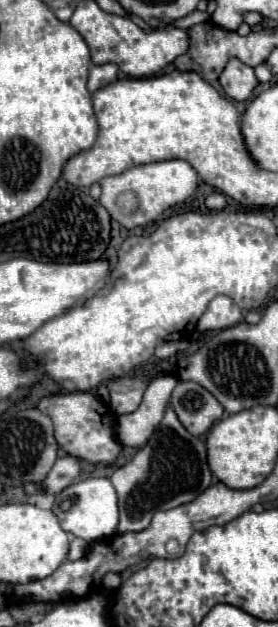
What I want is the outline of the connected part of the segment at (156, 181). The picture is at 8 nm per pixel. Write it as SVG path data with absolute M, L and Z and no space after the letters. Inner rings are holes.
M165 160L165 162L153 162L153 164L145 164L145 166L133 166L133 168L125 170L123 174L101 180L103 194L101 194L99 202L107 208L111 218L117 220L121 226L125 226L125 228L143 226L143 224L155 222L163 210L167 210L179 202L185 202L195 192L197 182L199 182L197 172L185 160ZM125 194L131 194L135 198L135 208L129 214L123 214L121 208L117 206L117 200Z

